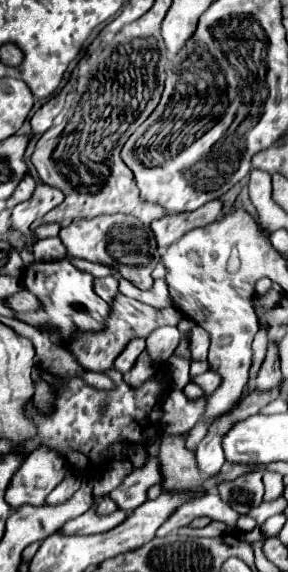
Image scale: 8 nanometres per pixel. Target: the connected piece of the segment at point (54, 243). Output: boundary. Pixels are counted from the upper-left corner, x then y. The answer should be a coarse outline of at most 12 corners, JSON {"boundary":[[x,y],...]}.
{"boundary":[[59,236],[39,240],[35,260],[60,259],[67,250]]}

